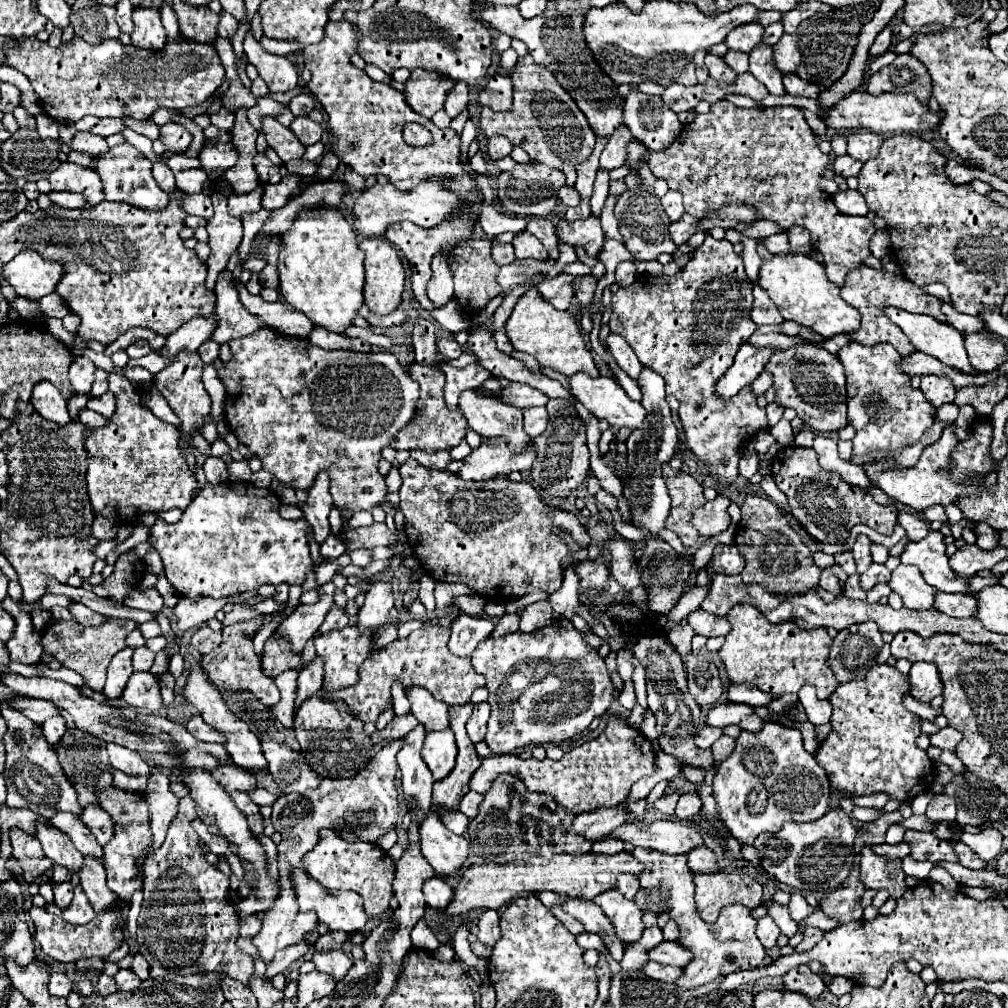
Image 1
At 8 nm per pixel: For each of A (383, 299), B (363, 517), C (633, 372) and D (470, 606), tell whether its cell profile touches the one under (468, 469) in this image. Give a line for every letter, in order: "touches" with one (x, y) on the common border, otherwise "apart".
A: apart
B: apart
C: apart
D: apart

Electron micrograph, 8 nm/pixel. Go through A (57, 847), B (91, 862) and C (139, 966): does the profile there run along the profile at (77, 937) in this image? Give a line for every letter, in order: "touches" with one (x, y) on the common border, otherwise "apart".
A: apart
B: touches (107, 906)
C: apart

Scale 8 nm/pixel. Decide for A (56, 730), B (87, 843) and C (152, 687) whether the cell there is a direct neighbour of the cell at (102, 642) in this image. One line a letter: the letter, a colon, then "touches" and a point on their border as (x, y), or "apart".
A: apart
B: apart
C: apart

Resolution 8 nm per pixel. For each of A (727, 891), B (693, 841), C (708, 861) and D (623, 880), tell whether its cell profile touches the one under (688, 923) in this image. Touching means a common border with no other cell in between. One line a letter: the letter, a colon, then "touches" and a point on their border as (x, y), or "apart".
A: touches (719, 911)
B: touches (659, 851)
C: touches (688, 865)
D: touches (637, 887)

